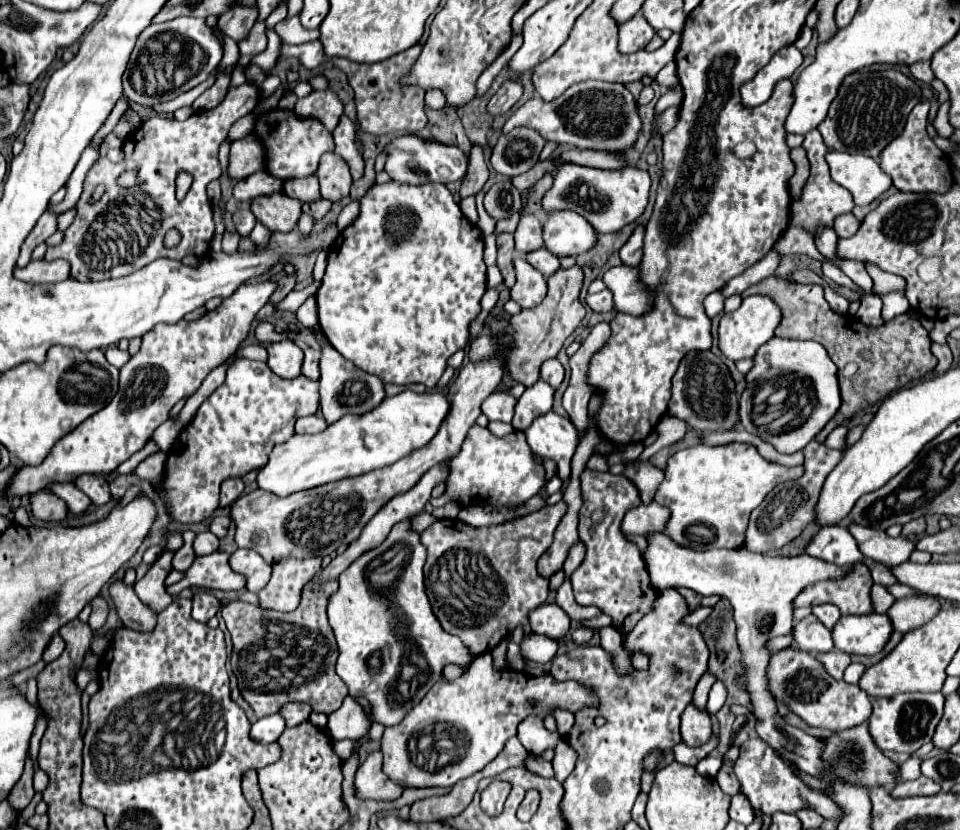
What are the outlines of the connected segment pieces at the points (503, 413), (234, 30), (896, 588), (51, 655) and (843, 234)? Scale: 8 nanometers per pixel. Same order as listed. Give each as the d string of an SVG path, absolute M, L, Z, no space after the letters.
M494 392L484 400L482 412L488 416L488 420L512 422L514 406L516 406L516 398L510 392Z
M234 6L232 10L228 10L226 14L222 14L218 18L218 26L222 28L222 32L226 36L230 36L232 40L240 42L248 36L250 28L254 26L258 18L256 8L246 8L246 6Z
M896 582L896 584L890 584L890 586L886 586L886 590L894 596L894 598L904 598L904 596L912 596L912 595L924 595L923 593L912 590L910 586L904 586L904 584L900 584L900 582Z
M54 634L52 636L52 640L48 642L48 646L46 646L46 650L44 650L44 662L52 662L52 660L56 660L60 654L62 654L62 650L64 650L64 640L60 638L60 634Z
M840 214L834 220L834 230L840 238L850 238L852 234L856 234L858 228L860 228L860 222L852 214Z

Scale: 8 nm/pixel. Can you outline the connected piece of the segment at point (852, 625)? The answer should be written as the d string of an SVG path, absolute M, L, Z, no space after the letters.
M886 614L842 616L832 628L834 646L846 654L876 654L884 648L892 634L892 622Z

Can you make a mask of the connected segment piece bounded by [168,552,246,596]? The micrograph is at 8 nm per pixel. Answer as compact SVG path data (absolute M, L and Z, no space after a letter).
M212 552L208 556L196 556L184 578L168 588L168 594L178 596L184 588L192 586L210 590L242 590L246 578L230 568L226 552Z

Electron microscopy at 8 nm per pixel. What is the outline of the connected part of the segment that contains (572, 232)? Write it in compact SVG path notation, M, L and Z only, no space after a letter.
M570 210L550 212L542 228L544 246L554 256L578 256L596 244L596 232L586 218Z

